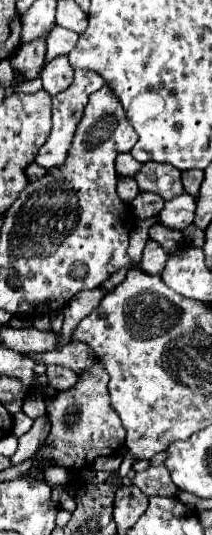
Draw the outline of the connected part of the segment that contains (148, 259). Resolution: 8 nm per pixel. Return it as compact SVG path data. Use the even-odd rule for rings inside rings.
M147 240L147 246L143 250L143 262L141 262L141 270L147 274L161 274L165 270L167 264L167 254L161 248L159 242L155 240Z

